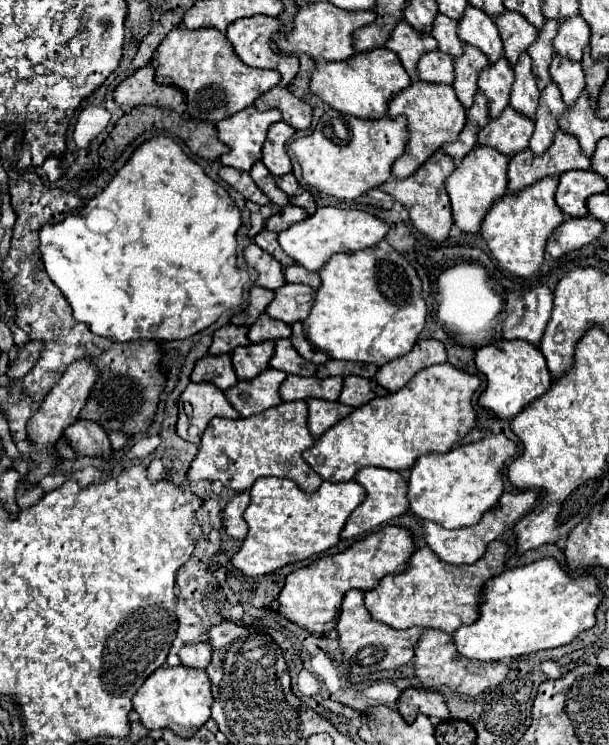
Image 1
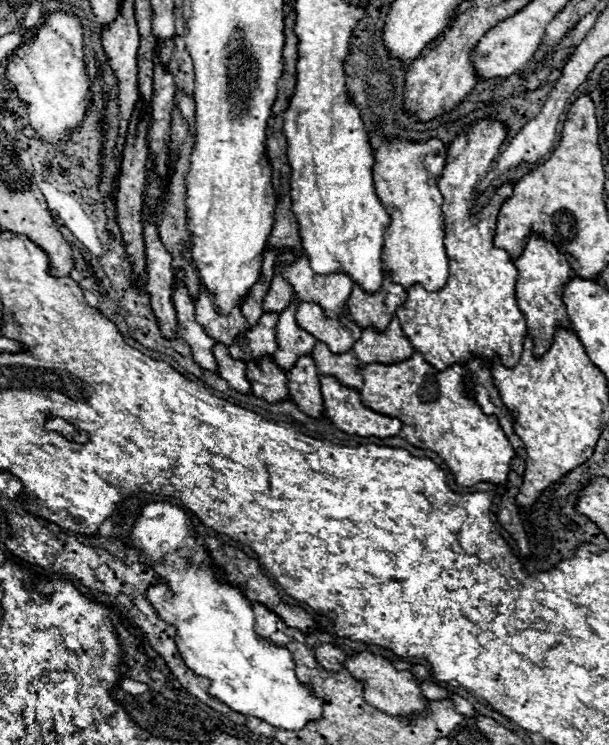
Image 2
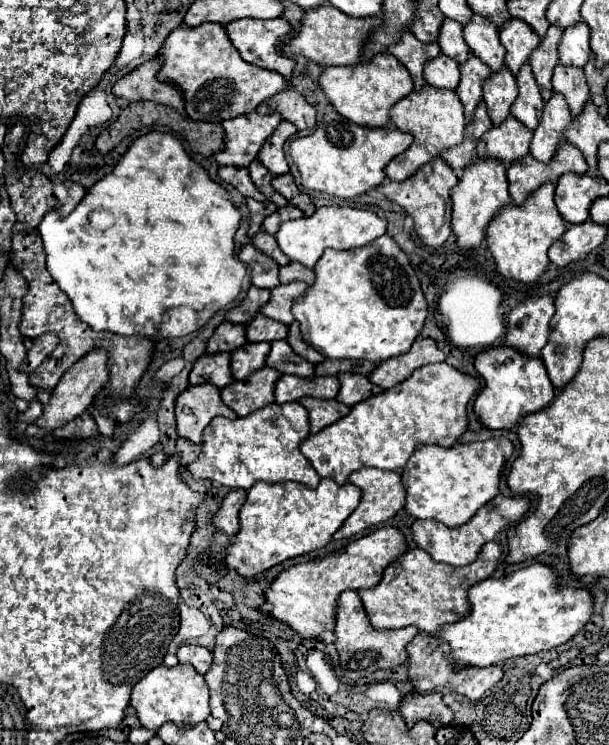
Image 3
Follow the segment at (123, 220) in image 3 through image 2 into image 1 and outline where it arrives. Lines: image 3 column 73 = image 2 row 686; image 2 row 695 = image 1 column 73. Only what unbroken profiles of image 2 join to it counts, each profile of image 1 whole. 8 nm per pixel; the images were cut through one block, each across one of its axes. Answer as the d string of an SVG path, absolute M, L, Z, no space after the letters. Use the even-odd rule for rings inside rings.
M160 134L142 142L84 208L70 212L58 224L44 224L40 228L40 252L48 276L68 298L74 318L88 324L94 334L118 342L182 340L208 328L222 312L242 302L248 270L240 266L236 256L238 228L240 210L230 194L212 182L172 138ZM100 208L116 218L114 224L110 228L88 228L86 216Z

